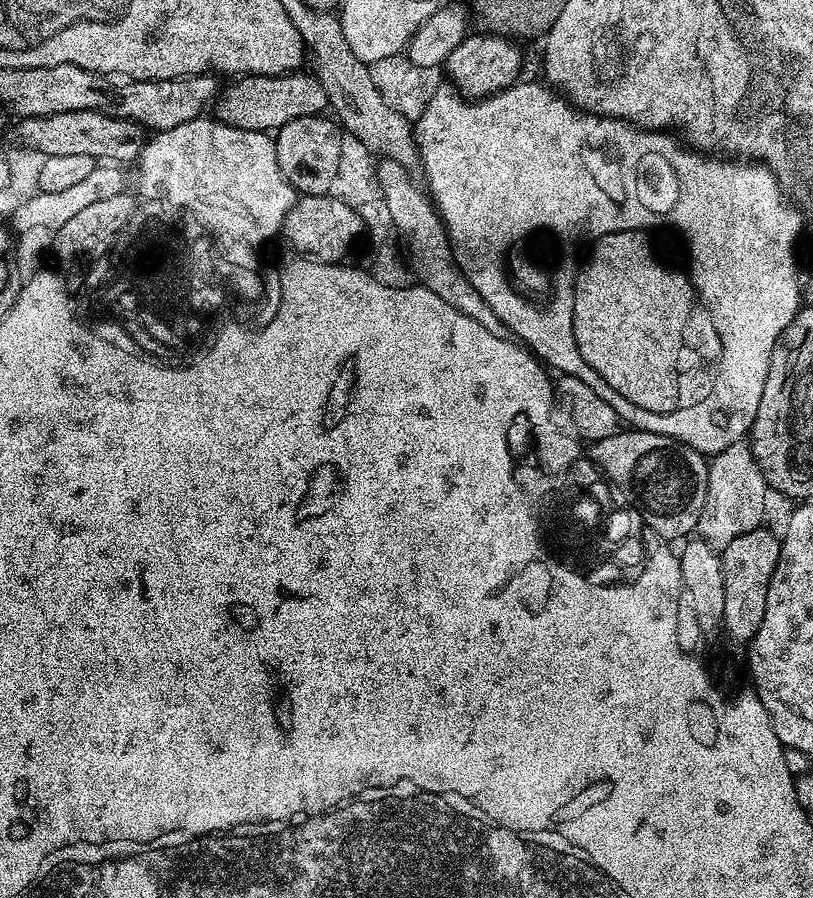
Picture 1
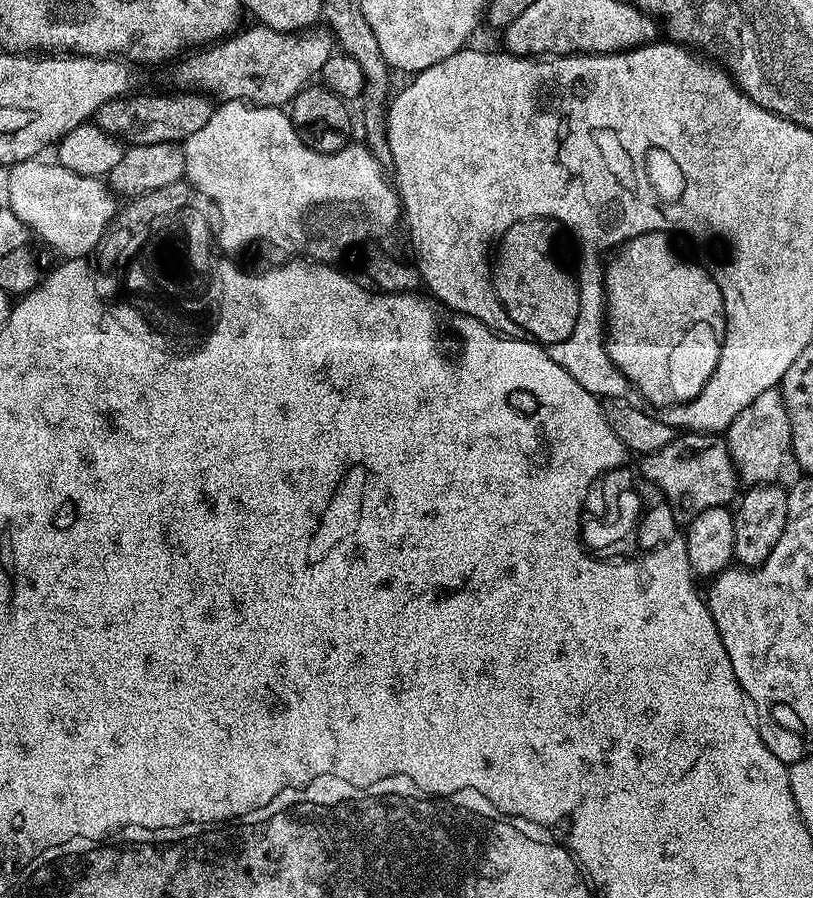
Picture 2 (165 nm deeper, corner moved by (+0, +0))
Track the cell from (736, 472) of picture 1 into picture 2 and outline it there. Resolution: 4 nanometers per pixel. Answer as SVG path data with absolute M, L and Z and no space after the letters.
M779 387L766 390L754 398L754 402L728 428L726 433L728 449L736 467L739 479L745 485L775 484L781 478L780 467L784 464L784 455L789 455L792 446L790 414L784 405L784 395Z

